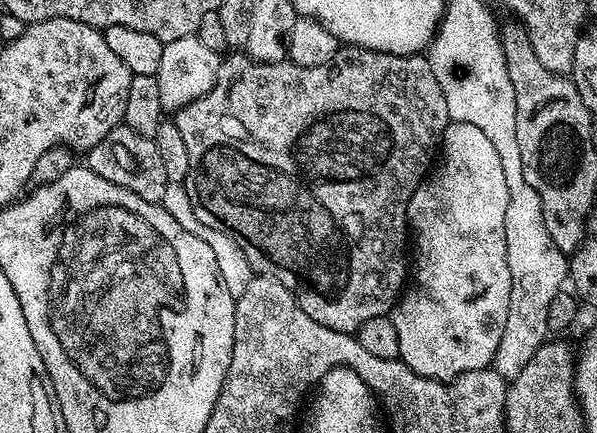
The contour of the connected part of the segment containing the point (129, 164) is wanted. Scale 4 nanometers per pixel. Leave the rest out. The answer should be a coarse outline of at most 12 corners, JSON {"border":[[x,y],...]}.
{"border":[[119,124],[84,164],[140,200],[172,185],[154,139]]}

